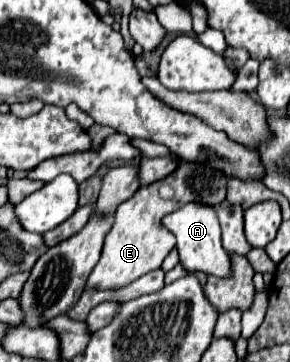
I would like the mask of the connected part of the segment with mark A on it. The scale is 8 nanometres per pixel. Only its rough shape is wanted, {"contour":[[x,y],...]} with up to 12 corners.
{"contour":[[212,207],[164,217],[188,273],[232,277]]}

